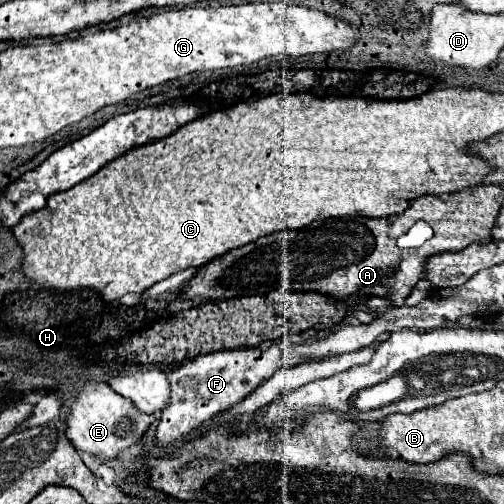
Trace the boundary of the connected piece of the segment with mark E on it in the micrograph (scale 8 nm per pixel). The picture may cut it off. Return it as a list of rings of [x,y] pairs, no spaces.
[[[88,382],[76,392],[76,398],[70,406],[66,434],[78,450],[108,462],[118,458],[118,454],[122,454],[132,444],[140,442],[154,422],[156,422],[156,414],[150,416],[142,414],[128,398],[122,398],[110,386]]]

